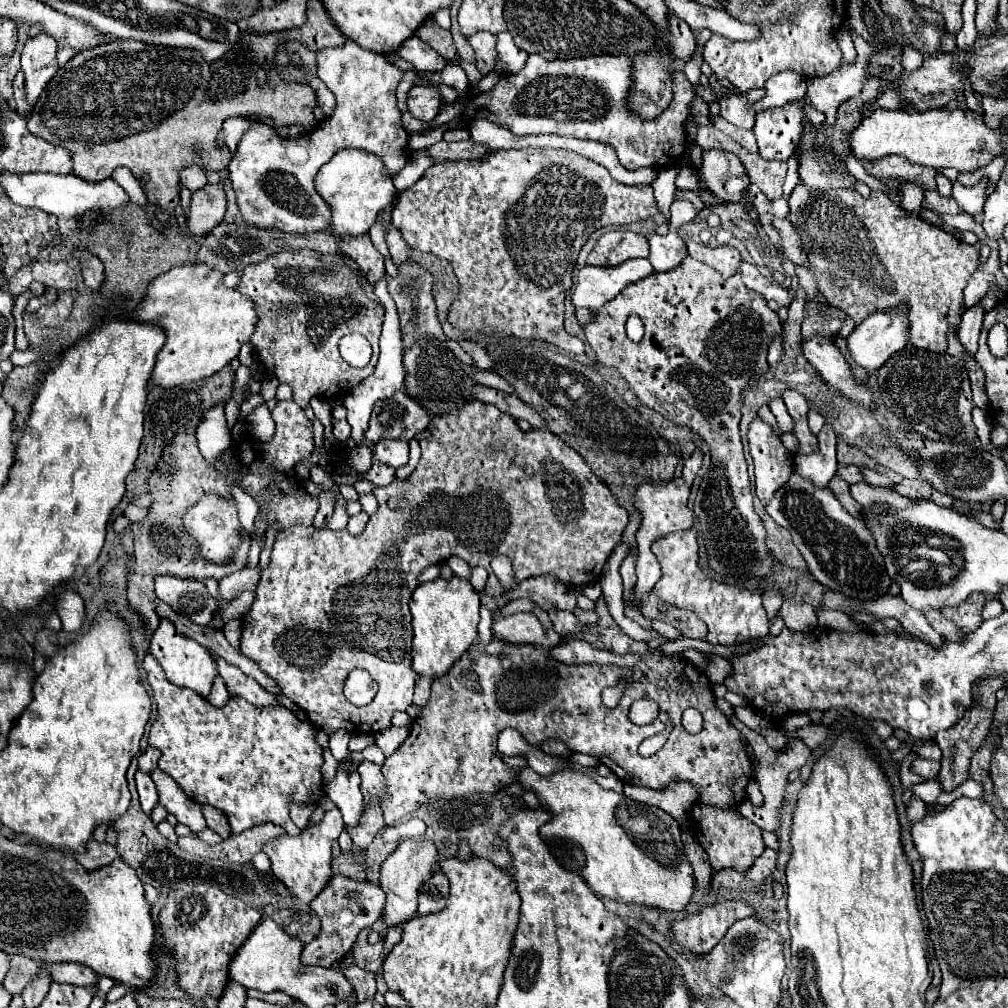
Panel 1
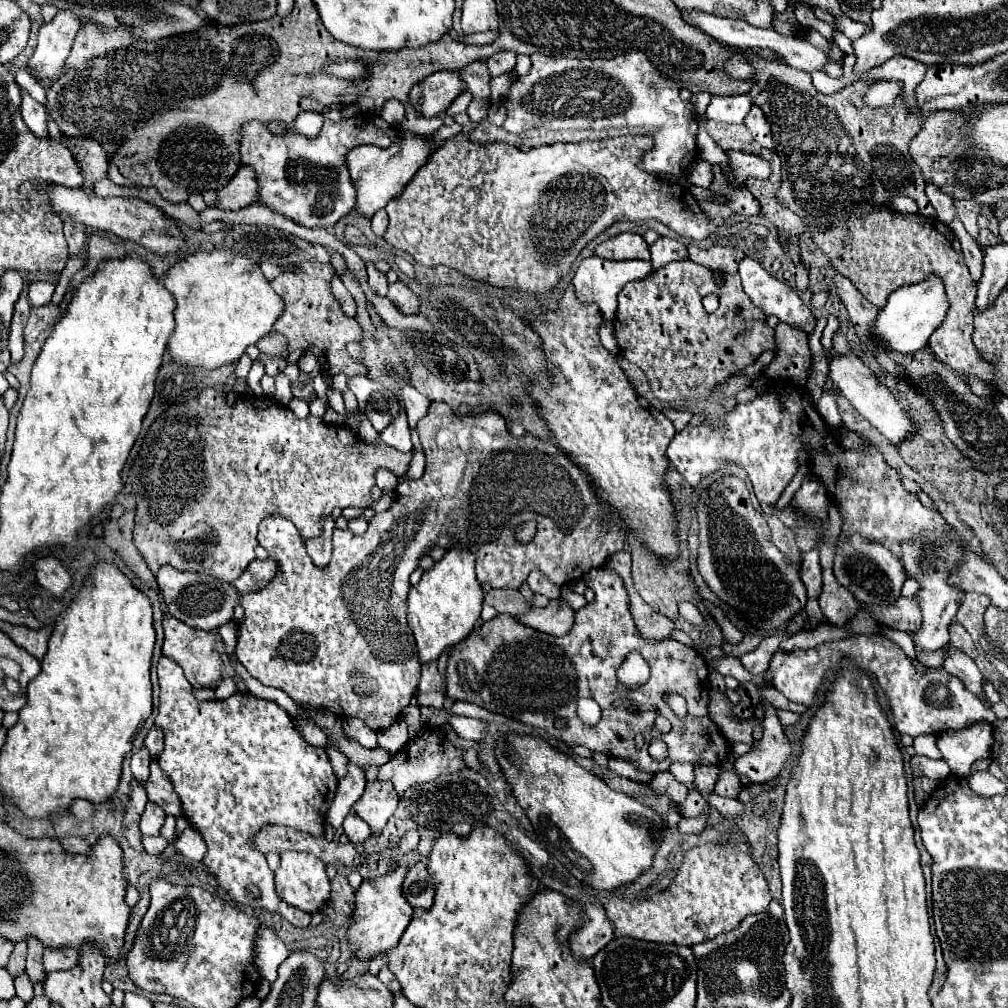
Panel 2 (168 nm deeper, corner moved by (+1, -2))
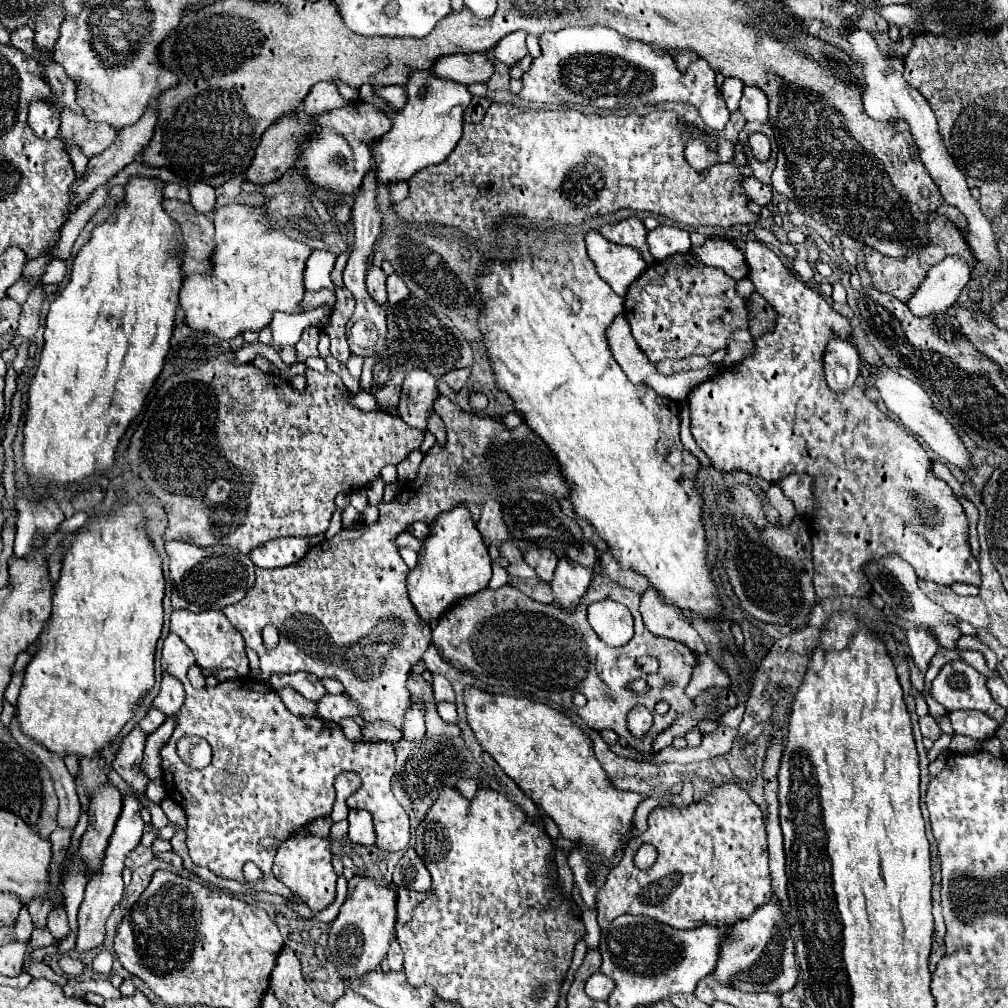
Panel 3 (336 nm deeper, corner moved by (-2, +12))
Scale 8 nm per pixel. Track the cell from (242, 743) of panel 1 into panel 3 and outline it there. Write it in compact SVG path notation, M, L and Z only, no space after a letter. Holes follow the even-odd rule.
M168 634L162 648L162 668L170 676L178 678L186 688L186 702L180 708L180 722L174 728L172 738L162 748L162 768L164 768L164 786L168 792L168 798L178 802L188 820L186 828L186 846L190 850L190 858L196 866L210 868L216 876L236 880L244 884L252 892L268 892L274 896L282 896L284 900L292 900L298 904L304 904L300 896L290 892L280 880L274 880L272 876L272 860L276 850L262 848L260 840L266 836L274 836L278 840L290 838L294 828L302 828L308 822L316 818L330 816L332 804L336 800L334 780L336 776L344 772L354 772L360 776L362 786L348 796L348 808L364 808L374 816L374 828L376 828L376 844L386 852L396 852L408 846L410 840L410 822L404 812L404 808L398 804L398 800L392 794L392 776L396 766L396 754L394 746L390 742L348 742L340 730L338 724L326 722L322 718L298 718L284 708L282 698L276 690L272 690L268 684L254 680L250 676L236 678L228 682L220 682L216 688L202 688L196 690L188 682L186 676L186 661L195 661L190 648L176 636ZM182 736L200 736L204 738L214 752L214 760L210 766L202 770L194 770L188 764L182 762L182 758L176 752L176 742ZM246 862L254 862L264 872L264 878L256 884L246 884L242 876L242 866Z

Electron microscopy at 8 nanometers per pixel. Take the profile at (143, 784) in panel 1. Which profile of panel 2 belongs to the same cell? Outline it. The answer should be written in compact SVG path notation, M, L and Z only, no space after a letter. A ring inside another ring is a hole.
M145 746L139 748L131 756L131 770L133 770L133 778L137 778L137 782L145 782L149 778L149 764L151 764L151 754Z

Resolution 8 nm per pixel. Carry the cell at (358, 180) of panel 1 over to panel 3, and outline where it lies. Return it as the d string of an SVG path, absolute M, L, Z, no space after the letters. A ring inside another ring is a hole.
M426 70L412 72L412 76L408 80L410 100L402 112L392 112L386 106L384 98L378 96L370 84L364 84L360 88L360 100L376 106L380 110L388 110L388 116L392 120L390 132L384 134L382 138L372 140L372 144L370 144L370 154L374 158L378 184L394 184L394 182L410 180L422 168L440 164L456 148L456 142L460 140L462 114L464 114L466 106L470 104L472 96L466 90L466 86L460 86L456 82L448 84L448 82L450 80L438 80L438 78L430 76ZM422 84L426 84L428 90L426 90L424 98L418 98Z

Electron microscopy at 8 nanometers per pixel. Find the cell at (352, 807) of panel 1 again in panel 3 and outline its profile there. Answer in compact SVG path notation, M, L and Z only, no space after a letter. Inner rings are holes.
M360 808L350 810L348 814L348 822L350 822L350 830L348 830L348 838L354 844L374 844L376 842L376 834L374 834L374 826L372 826L372 814L364 812Z

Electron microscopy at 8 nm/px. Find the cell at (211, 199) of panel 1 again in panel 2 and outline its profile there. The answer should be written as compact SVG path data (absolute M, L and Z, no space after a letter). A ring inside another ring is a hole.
M241 166L241 170L233 176L233 180L219 190L217 206L227 210L239 210L255 202L259 202L259 186L255 170L251 166Z

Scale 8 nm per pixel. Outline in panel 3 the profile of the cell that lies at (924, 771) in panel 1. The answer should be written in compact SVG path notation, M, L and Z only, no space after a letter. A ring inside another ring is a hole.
M956 710L950 714L950 722L952 722L952 728L956 734L968 736L976 742L994 738L994 734L1000 726L994 718L990 718L988 714L984 714L980 710Z

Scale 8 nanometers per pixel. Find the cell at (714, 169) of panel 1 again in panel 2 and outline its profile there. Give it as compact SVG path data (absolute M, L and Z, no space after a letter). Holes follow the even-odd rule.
M729 152L731 156L731 166L733 166L733 174L737 176L737 182L743 184L745 176L755 176L755 178L769 178L771 174L771 164L761 158L759 154L747 154L747 152Z

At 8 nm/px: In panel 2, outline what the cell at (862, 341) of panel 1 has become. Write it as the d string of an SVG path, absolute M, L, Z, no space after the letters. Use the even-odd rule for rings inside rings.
M931 274L917 284L901 286L889 296L887 306L877 316L875 328L879 330L879 340L889 350L901 354L913 354L927 346L929 334L933 334L943 324L943 320L947 318L947 310L949 310L949 300L945 294L945 284L939 276Z

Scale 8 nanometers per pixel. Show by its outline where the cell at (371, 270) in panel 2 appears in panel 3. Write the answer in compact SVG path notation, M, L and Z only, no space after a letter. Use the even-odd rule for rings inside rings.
M370 266L368 276L366 276L366 286L370 296L378 304L386 304L386 274L380 266Z

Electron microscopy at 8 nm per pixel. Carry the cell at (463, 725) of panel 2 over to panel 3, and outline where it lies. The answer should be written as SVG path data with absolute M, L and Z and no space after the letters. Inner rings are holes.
M434 674L432 686L434 686L434 706L438 706L440 702L452 702L452 704L456 702L456 694L444 676Z

